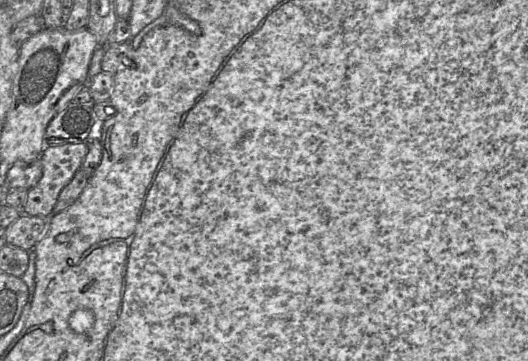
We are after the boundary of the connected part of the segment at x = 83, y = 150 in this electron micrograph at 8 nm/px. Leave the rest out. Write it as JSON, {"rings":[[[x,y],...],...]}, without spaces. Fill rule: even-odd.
{"rings":[[[87,142],[45,146],[40,156],[42,175],[37,184],[28,190],[26,203],[23,207],[23,213],[30,216],[49,218],[53,214],[53,209],[60,192],[80,169],[87,152]]]}

